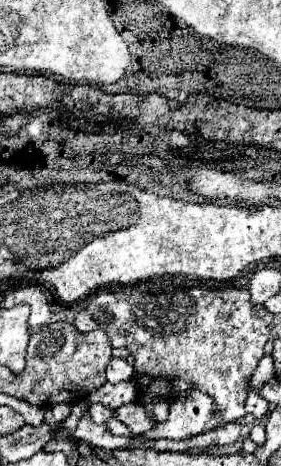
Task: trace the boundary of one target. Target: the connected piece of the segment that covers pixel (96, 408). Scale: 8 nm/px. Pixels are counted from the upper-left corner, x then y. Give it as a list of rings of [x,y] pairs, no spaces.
[[[89,404],[89,410],[87,412],[89,412],[89,416],[93,418],[95,424],[105,424],[115,414],[111,408],[105,408],[101,404]]]

